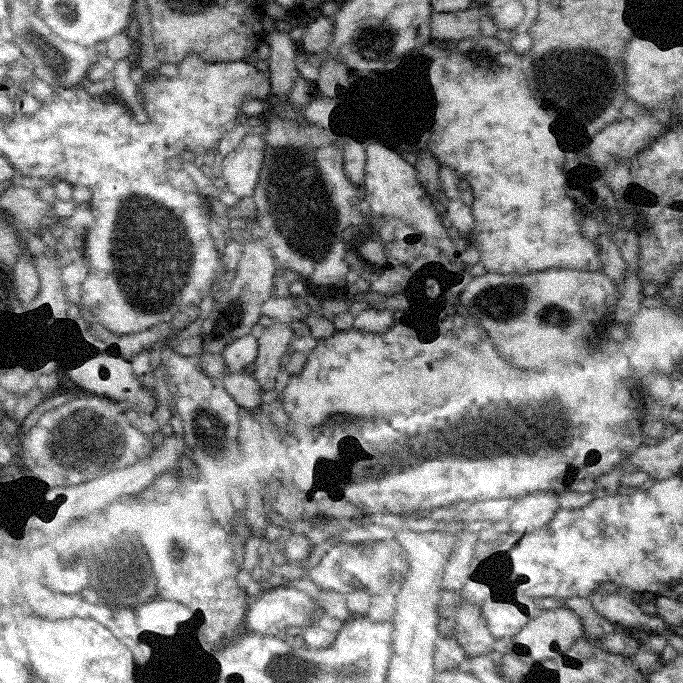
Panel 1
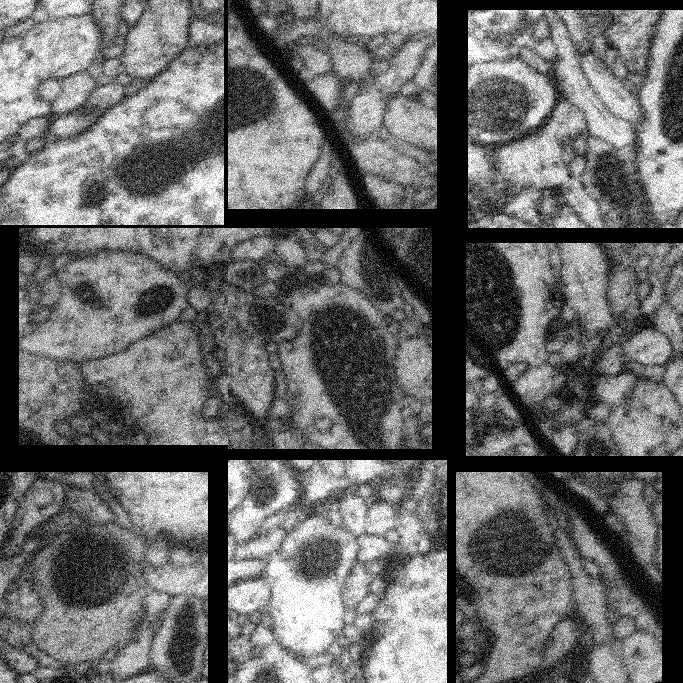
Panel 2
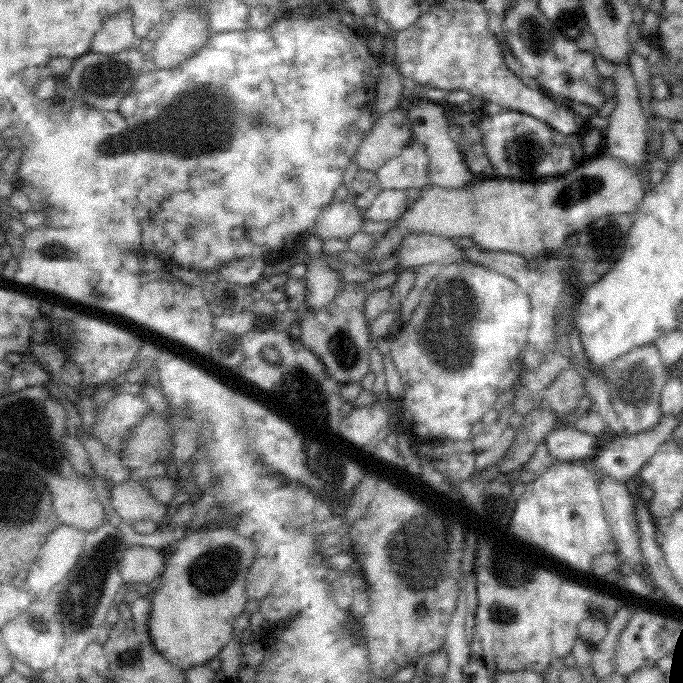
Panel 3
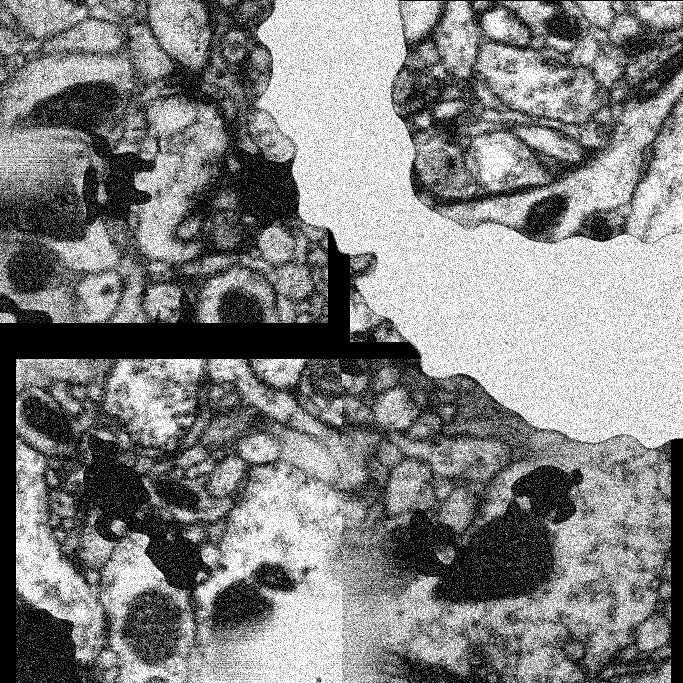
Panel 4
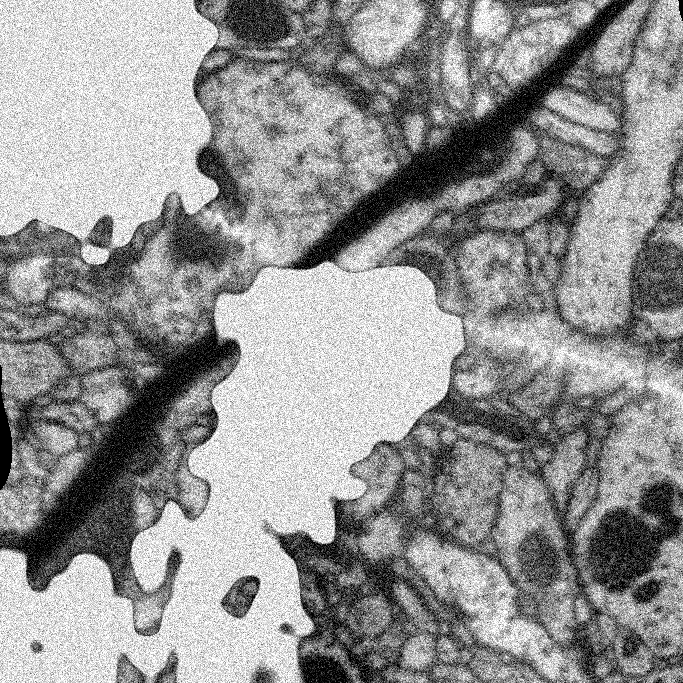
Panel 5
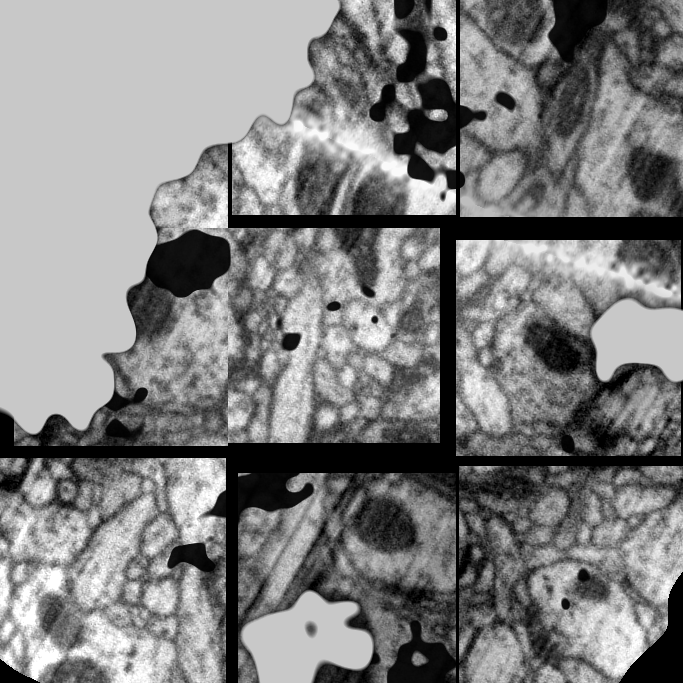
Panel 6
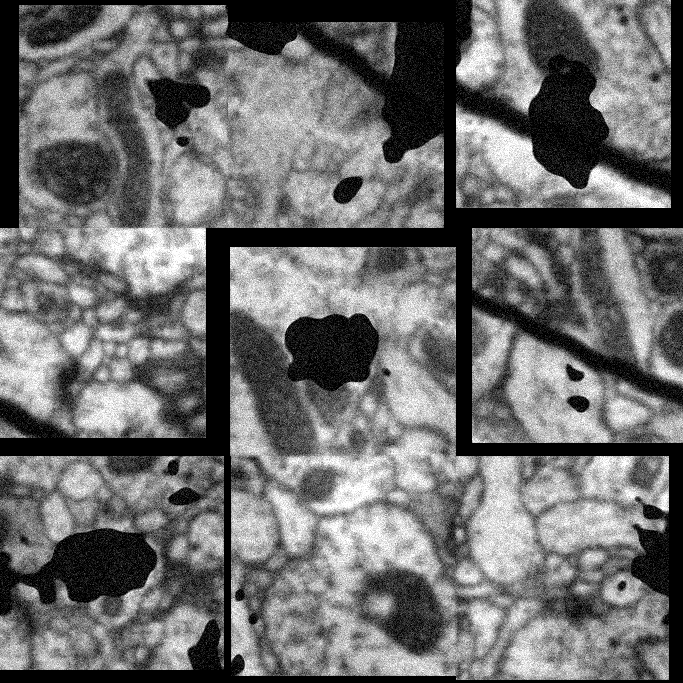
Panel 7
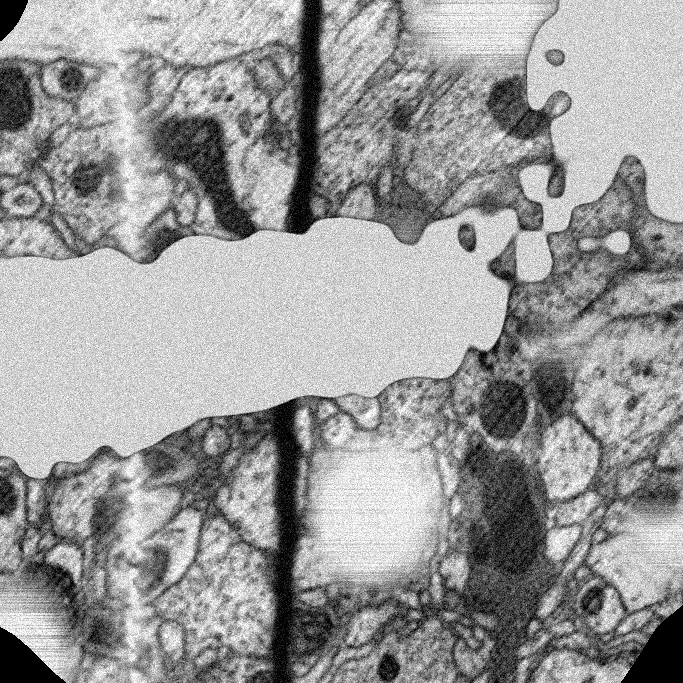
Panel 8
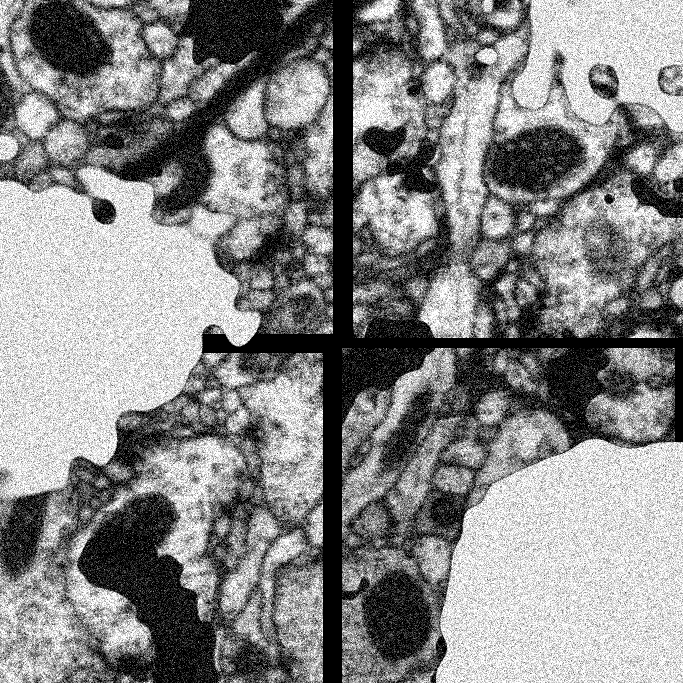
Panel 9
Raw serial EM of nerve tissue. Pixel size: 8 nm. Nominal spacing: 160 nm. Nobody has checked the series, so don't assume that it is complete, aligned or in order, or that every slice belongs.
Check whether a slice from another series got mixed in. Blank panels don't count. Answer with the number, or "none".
8

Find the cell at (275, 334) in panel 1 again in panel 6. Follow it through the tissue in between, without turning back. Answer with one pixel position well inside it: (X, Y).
(365, 324)

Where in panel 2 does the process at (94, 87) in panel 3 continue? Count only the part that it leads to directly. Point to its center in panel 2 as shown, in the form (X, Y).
(105, 96)

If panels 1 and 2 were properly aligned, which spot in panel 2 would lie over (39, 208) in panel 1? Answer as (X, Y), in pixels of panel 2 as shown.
(602, 315)

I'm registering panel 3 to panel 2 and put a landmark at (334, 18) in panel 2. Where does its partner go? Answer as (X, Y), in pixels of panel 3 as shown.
(420, 56)

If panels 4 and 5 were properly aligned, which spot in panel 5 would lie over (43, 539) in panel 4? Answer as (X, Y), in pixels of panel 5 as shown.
(414, 495)

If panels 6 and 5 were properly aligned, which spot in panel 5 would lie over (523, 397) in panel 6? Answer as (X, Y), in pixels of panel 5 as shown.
(429, 520)

